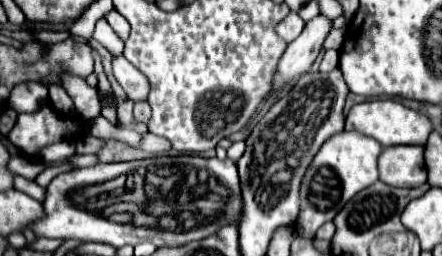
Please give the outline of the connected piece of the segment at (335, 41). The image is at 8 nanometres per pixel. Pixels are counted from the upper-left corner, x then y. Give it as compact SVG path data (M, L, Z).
M332 29L323 43L323 48L328 49L340 49L345 35L342 29Z

